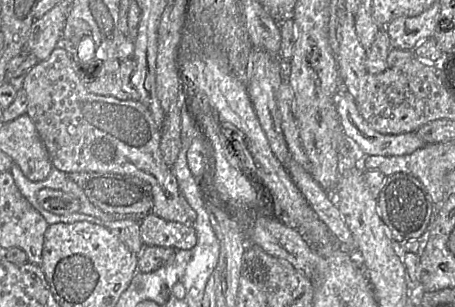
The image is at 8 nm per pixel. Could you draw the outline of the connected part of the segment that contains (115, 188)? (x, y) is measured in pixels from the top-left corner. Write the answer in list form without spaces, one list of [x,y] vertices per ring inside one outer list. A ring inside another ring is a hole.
[[[71,172],[69,177],[82,190],[87,201],[106,214],[141,216],[148,214],[153,207],[152,188],[138,177],[100,172]]]

